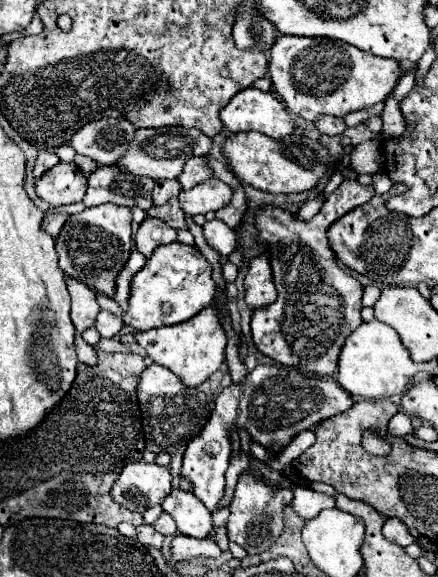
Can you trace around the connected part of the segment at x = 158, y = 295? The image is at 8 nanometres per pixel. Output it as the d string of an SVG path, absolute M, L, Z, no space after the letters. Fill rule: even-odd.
M170 242L156 248L156 252L148 258L146 268L142 268L132 280L132 292L128 300L128 310L124 314L124 322L134 330L150 330L158 326L180 324L192 316L196 316L202 308L212 304L214 300L214 280L212 280L212 264L202 256L196 246ZM168 302L172 306L170 314L162 312L162 304Z

